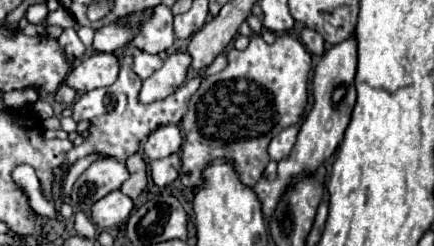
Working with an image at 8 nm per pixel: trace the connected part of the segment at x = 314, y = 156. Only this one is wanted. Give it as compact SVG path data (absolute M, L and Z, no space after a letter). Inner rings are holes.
M351 35L349 39L329 47L323 53L321 61L317 63L315 73L313 73L313 107L299 127L297 141L295 141L289 157L279 161L279 175L275 181L267 181L265 177L261 177L261 181L257 181L257 185L251 187L257 193L267 217L273 213L273 209L275 209L281 193L285 191L285 187L293 183L293 175L317 169L339 147L343 133L349 125L353 105L355 105L355 69L357 69L355 35Z

